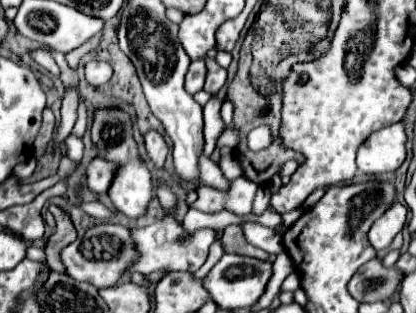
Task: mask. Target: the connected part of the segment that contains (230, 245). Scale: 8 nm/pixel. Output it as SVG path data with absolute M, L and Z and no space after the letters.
M229 225L223 231L223 251L225 253L237 253L237 255L247 255L247 257L255 257L255 259L269 259L269 255L263 249L253 247L251 243L247 243L243 239L241 229L237 229L237 225Z

